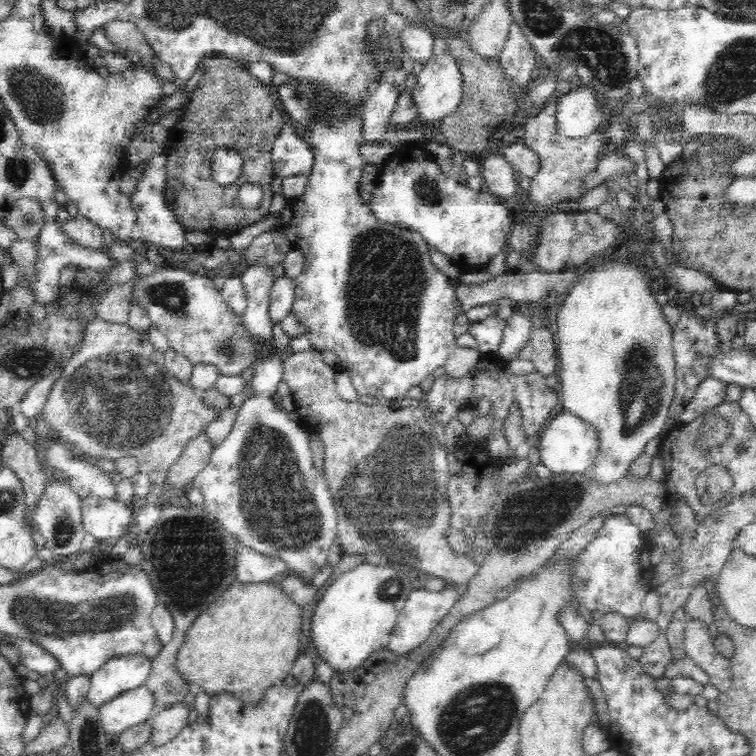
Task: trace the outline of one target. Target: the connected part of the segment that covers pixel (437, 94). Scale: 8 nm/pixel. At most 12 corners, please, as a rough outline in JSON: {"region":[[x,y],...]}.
{"region":[[452,52],[432,56],[412,94],[418,118],[442,122],[462,100]]}

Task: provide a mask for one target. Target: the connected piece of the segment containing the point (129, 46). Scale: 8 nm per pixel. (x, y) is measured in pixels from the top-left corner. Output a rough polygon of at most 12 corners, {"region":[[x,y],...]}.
{"region":[[112,20],[102,26],[108,40],[152,62],[156,50],[136,24]]}

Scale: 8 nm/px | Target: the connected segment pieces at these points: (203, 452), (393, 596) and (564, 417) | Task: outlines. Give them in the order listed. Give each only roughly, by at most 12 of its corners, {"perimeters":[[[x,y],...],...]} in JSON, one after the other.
{"perimeters":[[[206,432],[190,440],[164,490],[186,490],[204,472],[214,446]],[[360,564],[324,586],[310,636],[334,672],[390,644],[408,568]],[[560,412],[536,440],[552,476],[586,474],[596,428]]]}

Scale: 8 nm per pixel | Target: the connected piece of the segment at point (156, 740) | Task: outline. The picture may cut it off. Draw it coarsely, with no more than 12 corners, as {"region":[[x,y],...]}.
{"region":[[174,704],[156,714],[152,746],[172,742],[188,724],[190,706]]}

